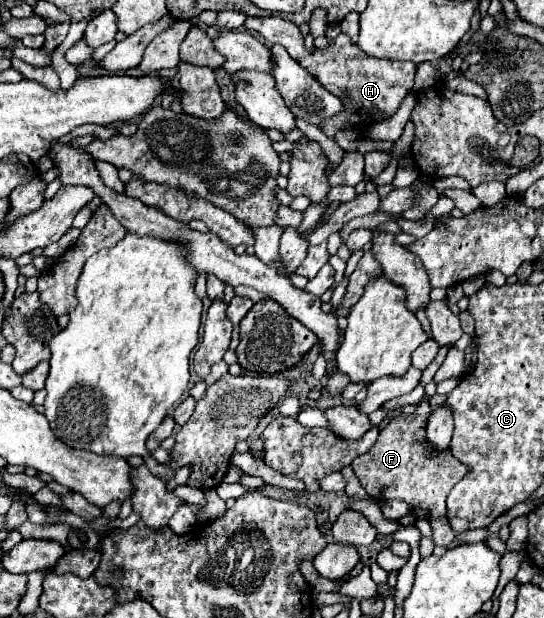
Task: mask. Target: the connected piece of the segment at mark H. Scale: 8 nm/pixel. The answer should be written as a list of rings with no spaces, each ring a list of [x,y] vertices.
[[[278,16],[248,18],[244,26],[248,30],[258,32],[270,44],[282,44],[302,68],[306,68],[316,80],[320,80],[320,84],[326,90],[330,90],[332,94],[342,98],[342,102],[344,102],[342,112],[320,122],[320,128],[326,136],[334,136],[340,130],[358,130],[360,132],[364,126],[370,126],[374,122],[394,116],[396,110],[400,108],[404,96],[410,92],[410,88],[414,84],[416,64],[368,56],[366,52],[360,52],[360,48],[356,48],[356,44],[352,44],[350,38],[344,34],[340,34],[338,38],[334,38],[330,42],[330,50],[320,50],[320,48],[308,50],[304,46],[300,28]]]

